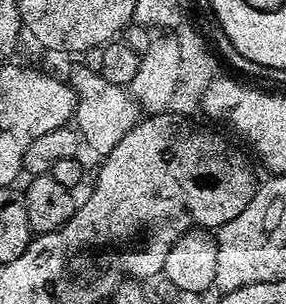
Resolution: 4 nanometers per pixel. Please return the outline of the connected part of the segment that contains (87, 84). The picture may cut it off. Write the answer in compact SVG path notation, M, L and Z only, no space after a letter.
M78 66L68 75L68 81L74 87L78 95L78 106L74 109L72 119L85 149L91 150L97 156L105 156L124 140L124 136L132 127L140 121L140 107L133 97L123 87L116 84L108 84L97 69L86 66Z

